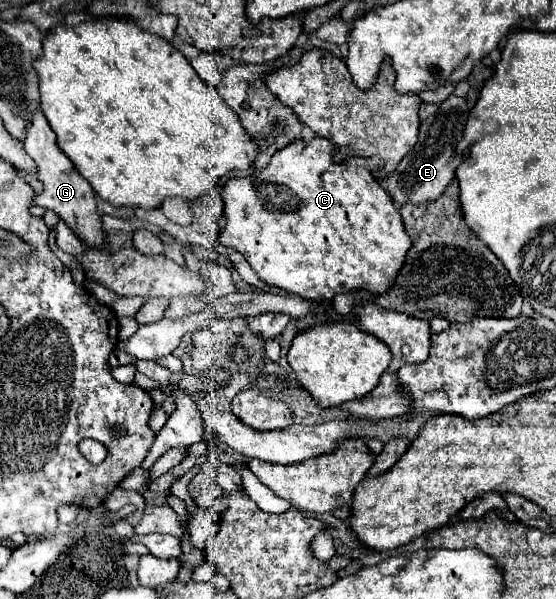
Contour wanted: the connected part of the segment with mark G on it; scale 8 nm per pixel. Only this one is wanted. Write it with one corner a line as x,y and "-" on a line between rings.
37,112
29,120
27,138
25,138
25,152
33,158
33,162
37,166
37,178
43,184
43,194
35,195
33,203
37,206
53,210
71,228
71,232
77,238
81,238
89,248
105,250
107,232
103,230
103,224
101,224
101,214
97,210
95,192
93,192
91,184
85,178
81,178
81,174
77,174
73,170
73,162
65,154
59,152
55,134
53,134
49,122
45,120
43,112

